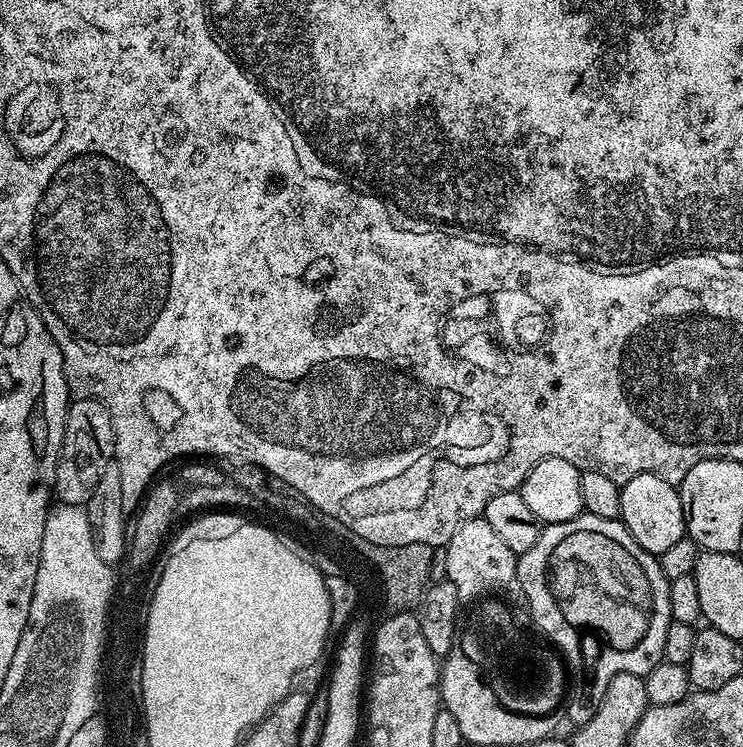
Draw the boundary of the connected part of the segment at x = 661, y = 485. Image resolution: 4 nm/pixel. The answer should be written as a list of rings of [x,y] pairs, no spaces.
[[[639,472],[622,485],[620,490],[620,523],[627,526],[632,537],[651,556],[659,558],[674,542],[685,539],[684,503],[677,485],[666,482],[657,472]]]

